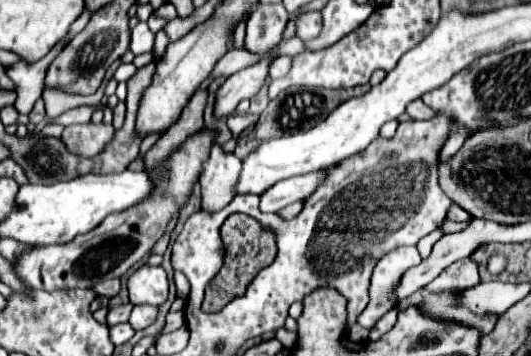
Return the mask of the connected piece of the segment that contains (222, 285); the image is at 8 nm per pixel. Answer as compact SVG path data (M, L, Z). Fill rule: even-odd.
M233 213L225 219L221 227L221 239L225 245L225 263L221 271L213 277L213 281L207 285L205 291L205 301L203 301L203 311L207 313L217 313L221 311L229 301L235 297L241 297L249 283L255 279L255 275L273 263L277 255L277 245L275 245L275 233L271 229L265 229L257 219L243 215L243 213Z

